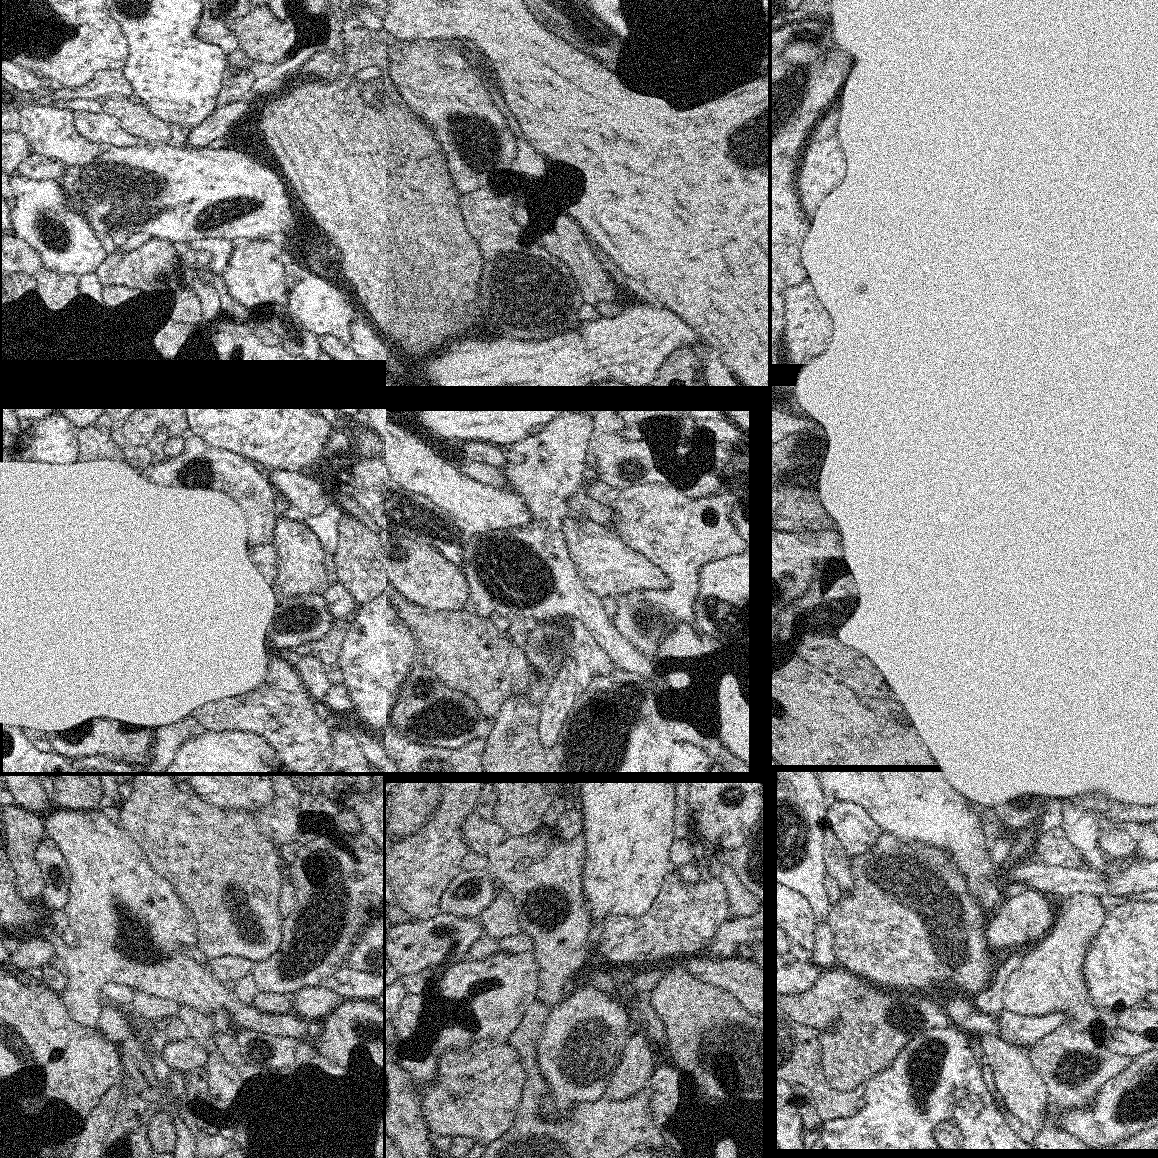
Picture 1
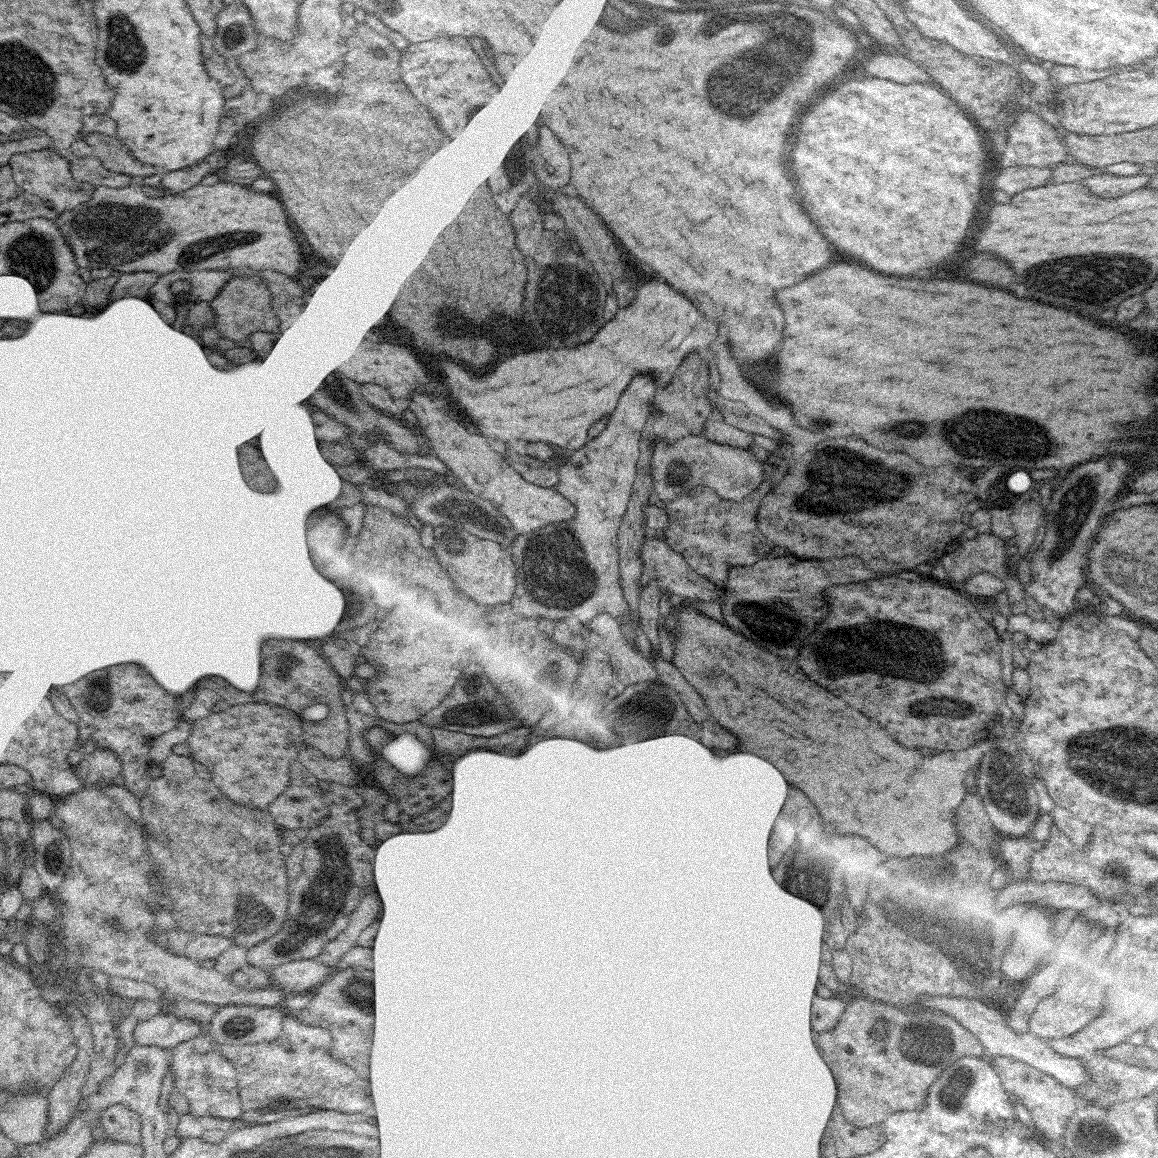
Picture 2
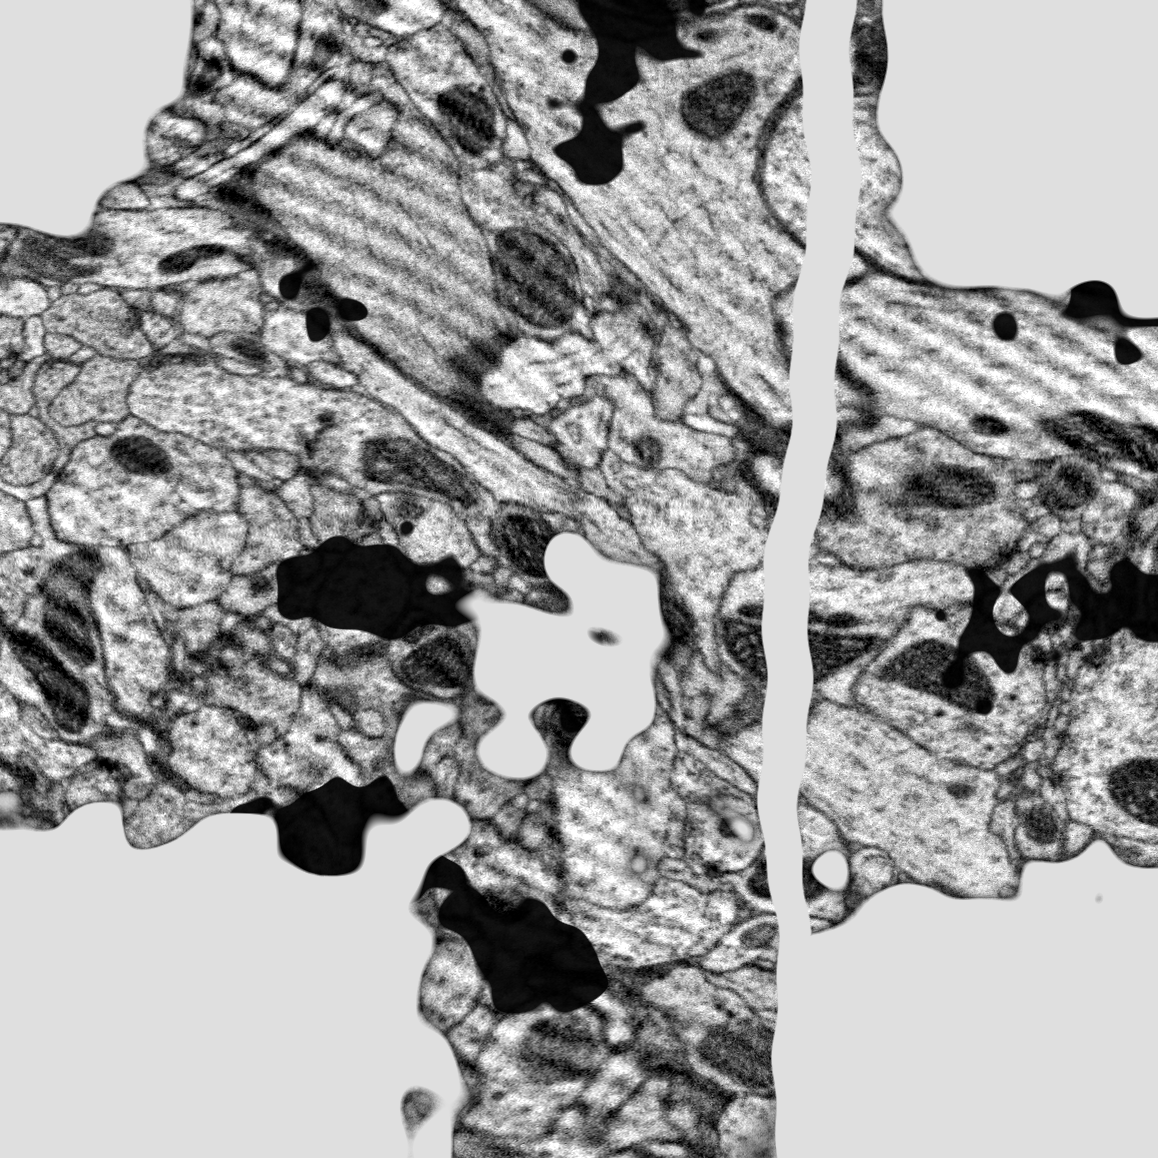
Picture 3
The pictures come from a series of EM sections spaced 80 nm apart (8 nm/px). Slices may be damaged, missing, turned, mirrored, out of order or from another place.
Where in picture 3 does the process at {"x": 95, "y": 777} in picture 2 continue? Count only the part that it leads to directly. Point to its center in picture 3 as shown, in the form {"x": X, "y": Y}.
{"x": 96, "y": 792}

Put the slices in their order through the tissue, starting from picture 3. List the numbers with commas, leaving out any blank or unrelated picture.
3, 1, 2

